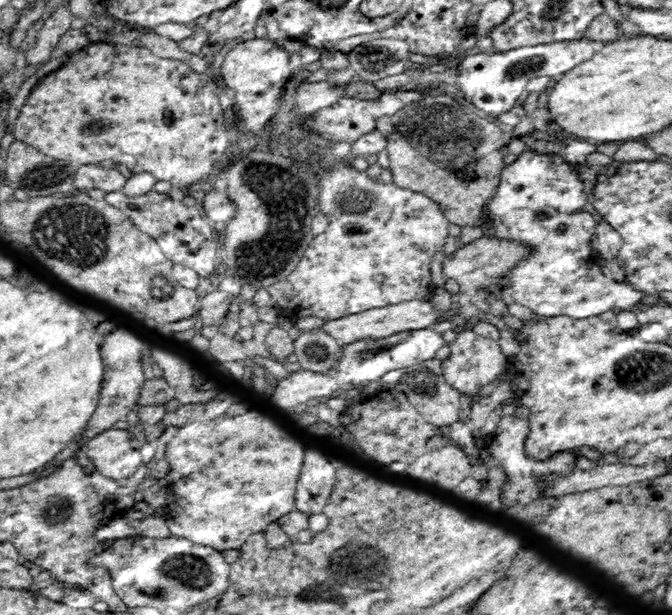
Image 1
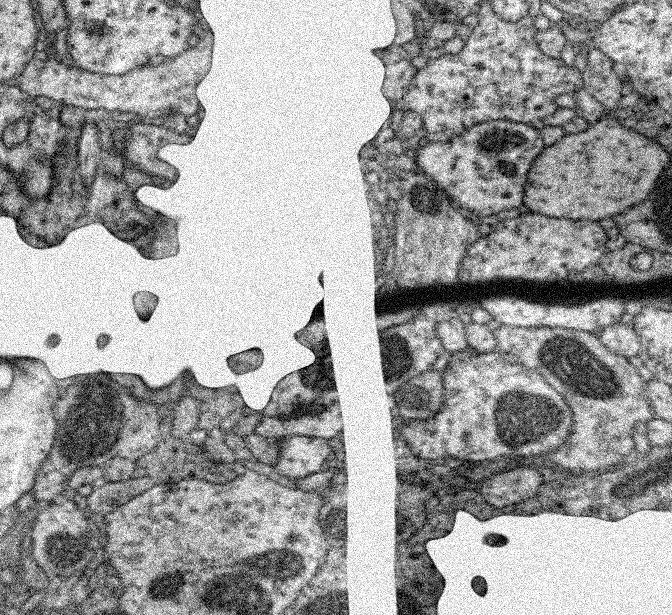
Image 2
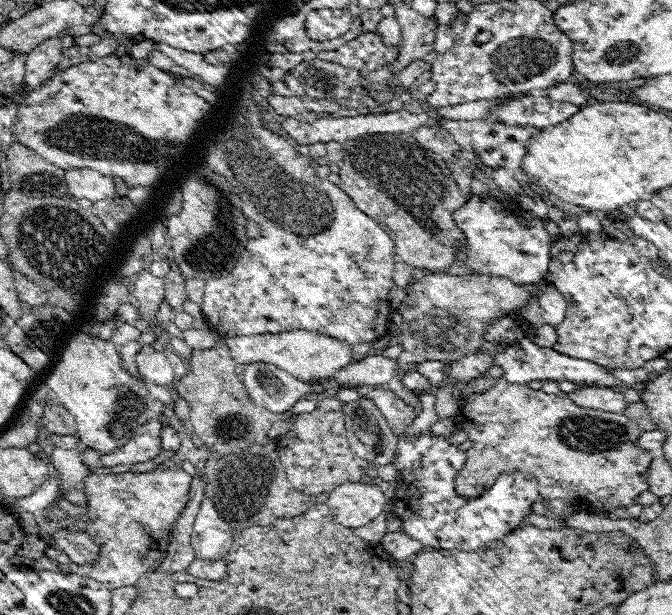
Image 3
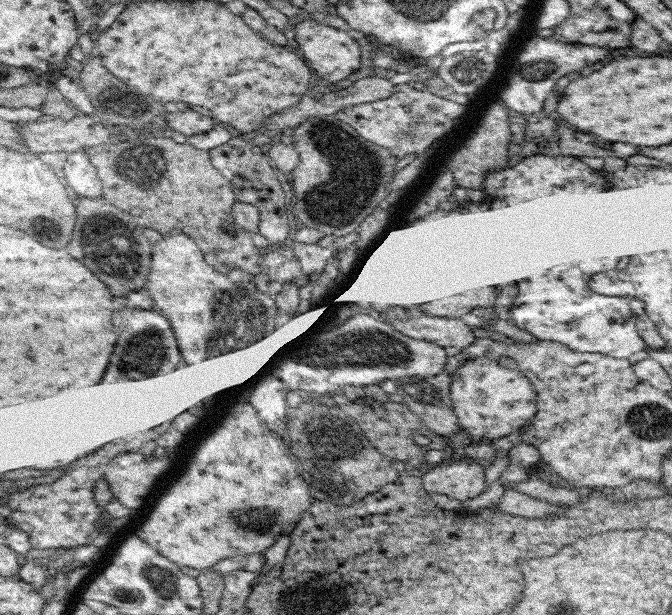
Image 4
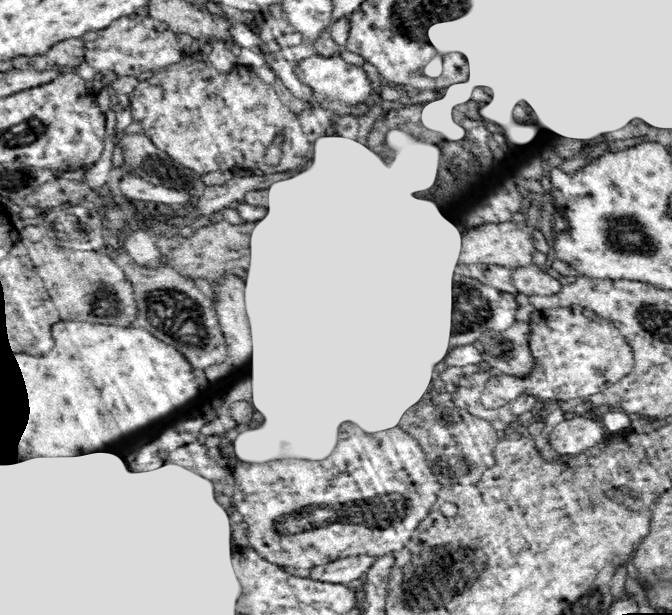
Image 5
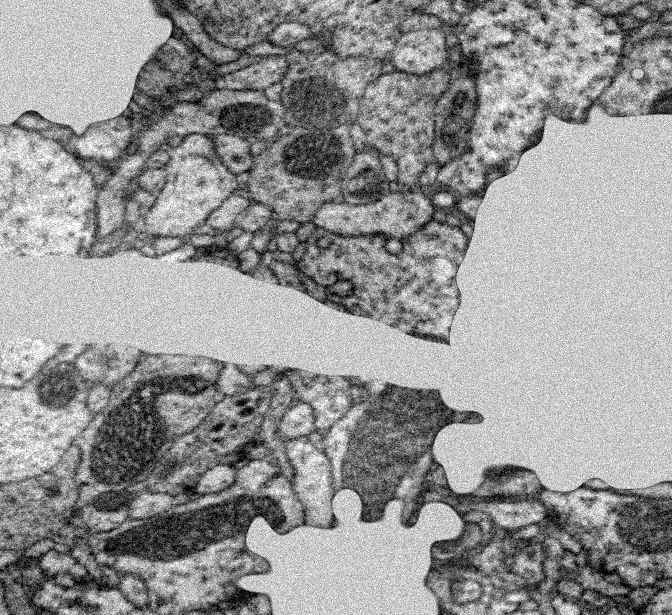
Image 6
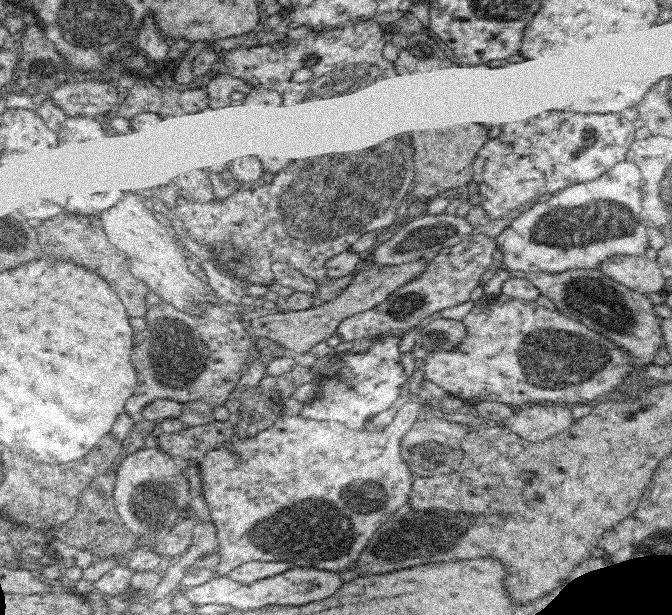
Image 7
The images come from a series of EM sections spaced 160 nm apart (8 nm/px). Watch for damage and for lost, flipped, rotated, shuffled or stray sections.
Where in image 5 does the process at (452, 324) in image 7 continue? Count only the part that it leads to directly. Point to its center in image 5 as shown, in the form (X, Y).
(510, 353)

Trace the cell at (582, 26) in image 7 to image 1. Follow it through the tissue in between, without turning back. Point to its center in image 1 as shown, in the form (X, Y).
(635, 89)

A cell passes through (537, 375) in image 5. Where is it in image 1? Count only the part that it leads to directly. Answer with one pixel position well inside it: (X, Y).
(474, 362)

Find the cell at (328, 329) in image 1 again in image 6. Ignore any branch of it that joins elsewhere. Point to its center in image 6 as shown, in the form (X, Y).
(397, 213)

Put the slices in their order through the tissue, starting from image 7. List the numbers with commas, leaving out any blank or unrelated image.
7, 2, 5, 4, 1, 3, 6

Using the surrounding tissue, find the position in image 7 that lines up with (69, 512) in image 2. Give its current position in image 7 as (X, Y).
(159, 456)

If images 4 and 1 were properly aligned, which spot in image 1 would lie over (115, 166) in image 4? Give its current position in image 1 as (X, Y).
(46, 234)

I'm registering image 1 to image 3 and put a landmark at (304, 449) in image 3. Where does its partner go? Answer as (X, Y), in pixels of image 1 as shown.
(375, 426)

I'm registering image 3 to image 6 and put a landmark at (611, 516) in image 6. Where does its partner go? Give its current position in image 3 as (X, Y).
(490, 70)

